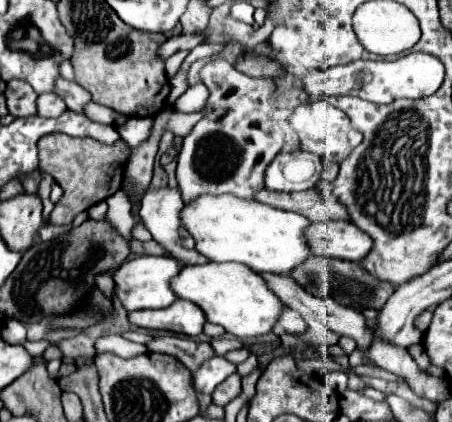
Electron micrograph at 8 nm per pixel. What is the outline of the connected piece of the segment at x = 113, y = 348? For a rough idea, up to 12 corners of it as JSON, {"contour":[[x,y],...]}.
{"contour":[[102,336],[95,343],[96,354],[132,358],[146,352],[144,344],[120,336]]}

